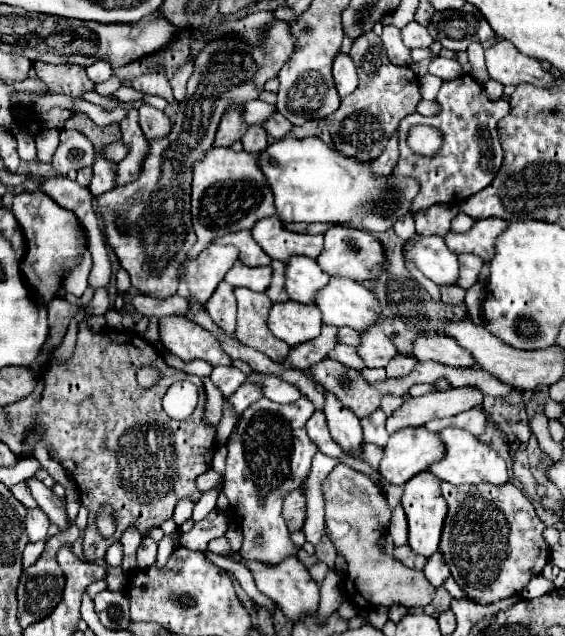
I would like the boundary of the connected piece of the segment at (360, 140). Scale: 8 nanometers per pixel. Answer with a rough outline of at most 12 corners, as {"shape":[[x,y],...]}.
{"shape":[[357,38],[359,86],[325,118],[337,152],[375,160],[421,100],[381,38]]}

